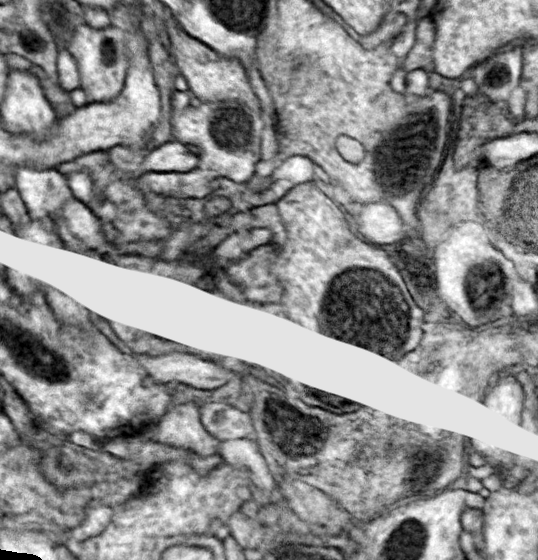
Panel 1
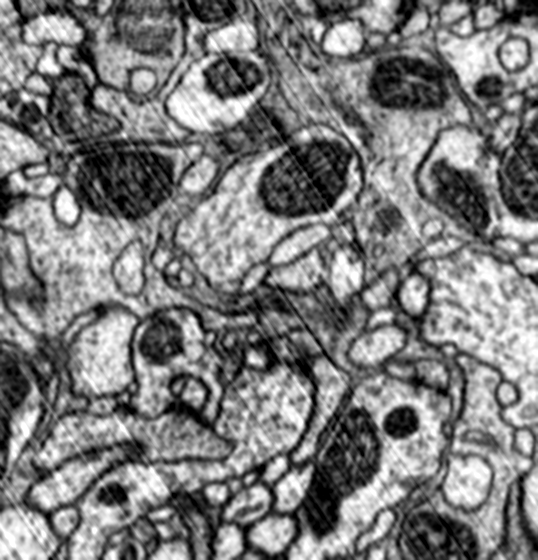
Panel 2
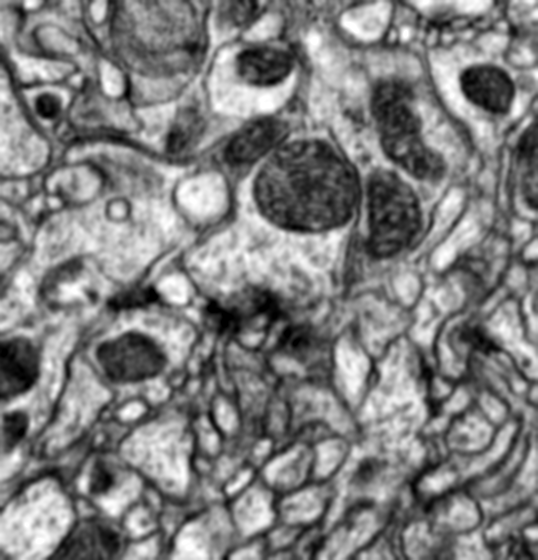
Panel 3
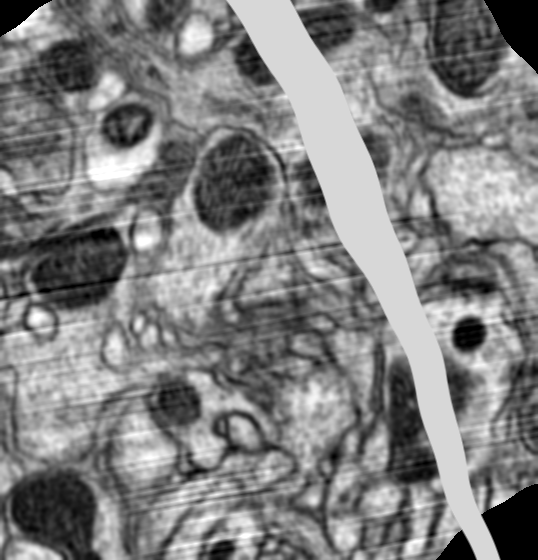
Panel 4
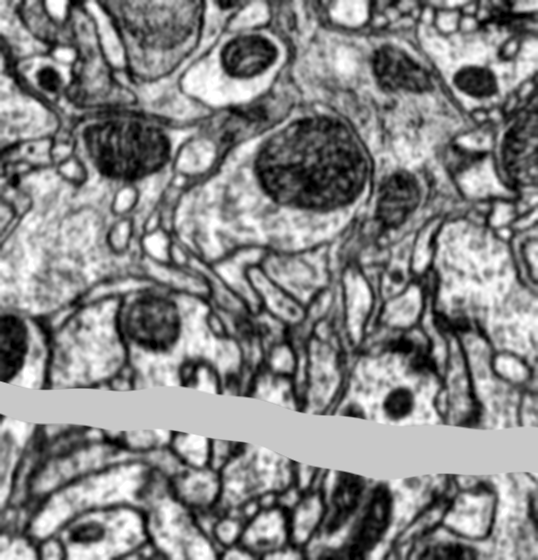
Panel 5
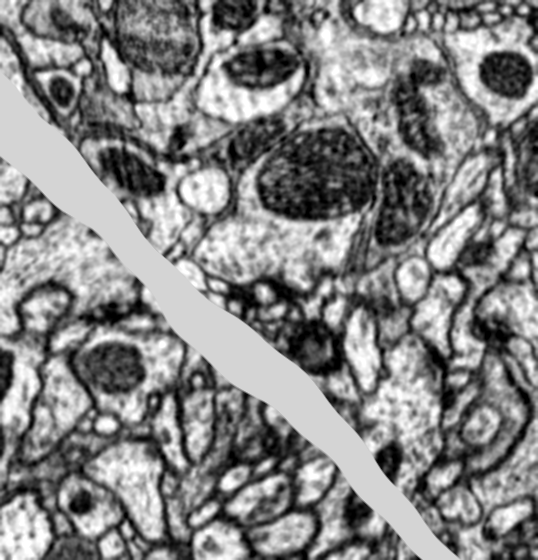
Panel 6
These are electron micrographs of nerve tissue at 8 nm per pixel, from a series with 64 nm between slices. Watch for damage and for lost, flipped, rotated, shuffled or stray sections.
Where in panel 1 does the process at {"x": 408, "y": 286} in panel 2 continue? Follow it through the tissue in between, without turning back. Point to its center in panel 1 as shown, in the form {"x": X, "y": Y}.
{"x": 242, "y": 453}

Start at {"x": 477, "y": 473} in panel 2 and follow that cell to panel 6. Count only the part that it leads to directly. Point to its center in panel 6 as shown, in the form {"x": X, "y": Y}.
{"x": 459, "y": 503}

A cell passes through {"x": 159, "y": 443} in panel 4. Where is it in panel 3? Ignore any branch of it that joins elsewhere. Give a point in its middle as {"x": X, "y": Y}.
{"x": 86, "y": 394}

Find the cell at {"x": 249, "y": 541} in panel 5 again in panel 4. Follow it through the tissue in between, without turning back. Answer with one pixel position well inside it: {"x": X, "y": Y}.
{"x": 348, "y": 482}

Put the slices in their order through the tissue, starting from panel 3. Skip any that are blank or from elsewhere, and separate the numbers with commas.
3, 6, 1, 5, 4, 2

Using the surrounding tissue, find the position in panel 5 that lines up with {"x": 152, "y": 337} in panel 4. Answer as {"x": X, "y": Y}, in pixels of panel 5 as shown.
{"x": 160, "y": 242}

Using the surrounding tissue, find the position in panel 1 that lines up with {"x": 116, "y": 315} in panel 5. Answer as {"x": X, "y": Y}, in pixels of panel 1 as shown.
{"x": 243, "y": 110}

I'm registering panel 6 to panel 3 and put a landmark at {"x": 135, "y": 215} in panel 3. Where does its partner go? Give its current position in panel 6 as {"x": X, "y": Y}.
{"x": 143, "y": 213}

